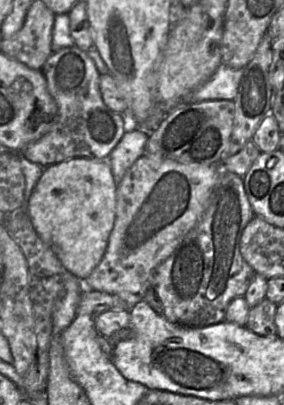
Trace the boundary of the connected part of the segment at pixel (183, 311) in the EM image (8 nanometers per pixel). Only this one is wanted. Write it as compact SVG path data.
M222 169L208 207L200 221L186 234L177 249L152 272L150 285L163 304L163 315L167 320L187 327L204 327L225 320L229 303L234 298L245 295L255 274L240 253L242 232L254 216L243 177Z

